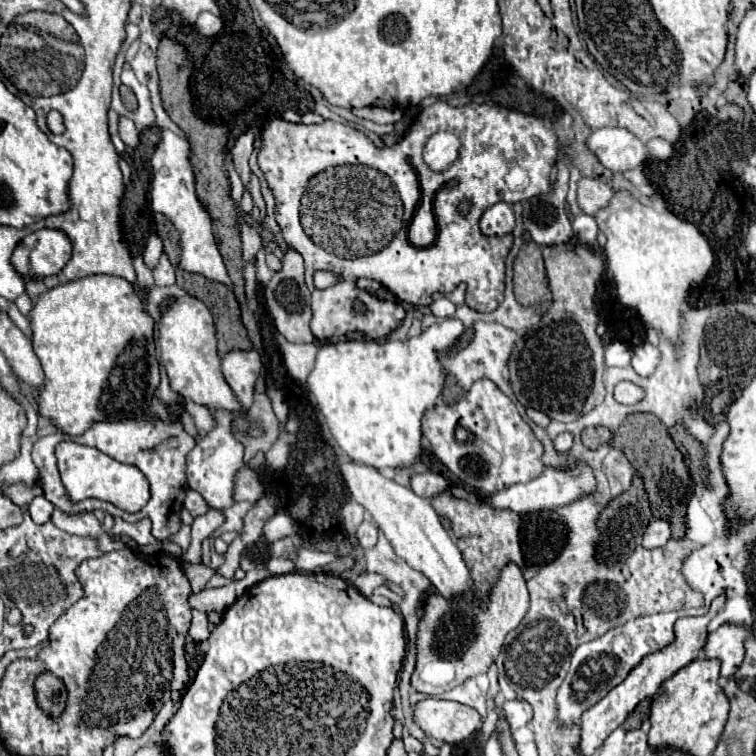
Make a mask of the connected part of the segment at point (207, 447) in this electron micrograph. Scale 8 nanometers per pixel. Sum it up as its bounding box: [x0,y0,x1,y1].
[186,412,244,510]

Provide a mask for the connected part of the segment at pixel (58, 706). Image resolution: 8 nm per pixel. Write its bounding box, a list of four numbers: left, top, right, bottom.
[34,672,68,718]

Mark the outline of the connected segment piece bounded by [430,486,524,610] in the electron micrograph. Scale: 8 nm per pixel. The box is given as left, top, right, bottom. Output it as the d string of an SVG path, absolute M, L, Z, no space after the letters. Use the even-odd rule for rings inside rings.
M448 486L442 494L434 496L430 502L438 514L450 520L450 530L454 534L454 540L474 580L474 596L480 600L480 608L486 610L490 590L500 578L502 568L514 562L520 570L524 570L522 548L520 548L520 522L522 522L520 514L512 510L492 508L476 494L464 490L462 486Z

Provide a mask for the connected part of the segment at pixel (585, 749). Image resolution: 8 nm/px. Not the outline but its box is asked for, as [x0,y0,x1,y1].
[580,594,726,754]

